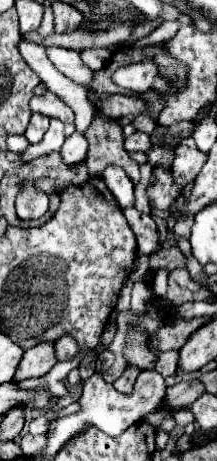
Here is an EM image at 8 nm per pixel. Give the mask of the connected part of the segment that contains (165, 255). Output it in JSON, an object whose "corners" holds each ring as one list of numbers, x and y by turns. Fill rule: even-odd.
{"corners":[[171,246,171,248,159,248,157,252,153,252,149,256,149,272,143,276,143,282,151,284,153,282,153,274,159,266,165,266,167,270,173,270,173,268,185,268,185,256,183,252,177,248,177,246]]}

